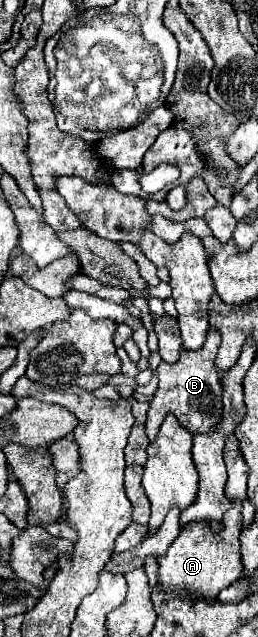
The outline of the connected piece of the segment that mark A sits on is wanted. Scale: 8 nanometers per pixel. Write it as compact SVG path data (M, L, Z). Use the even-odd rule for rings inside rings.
M234 503L230 511L224 515L224 531L220 535L212 533L208 523L194 521L186 527L182 527L176 541L168 547L166 555L158 559L158 589L164 593L174 595L186 595L194 599L214 601L222 589L232 585L236 579L240 579L242 573L242 561L240 561L240 515L242 505Z

